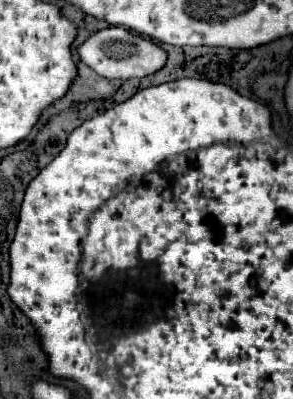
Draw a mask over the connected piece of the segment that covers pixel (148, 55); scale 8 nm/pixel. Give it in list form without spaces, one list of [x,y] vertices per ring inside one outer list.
[[[109,26],[97,34],[93,34],[81,48],[79,48],[79,56],[81,60],[91,66],[99,76],[103,78],[121,78],[121,80],[129,80],[129,78],[145,78],[149,74],[155,74],[157,70],[161,70],[167,62],[167,52],[157,46],[155,42],[129,32],[121,26]]]

